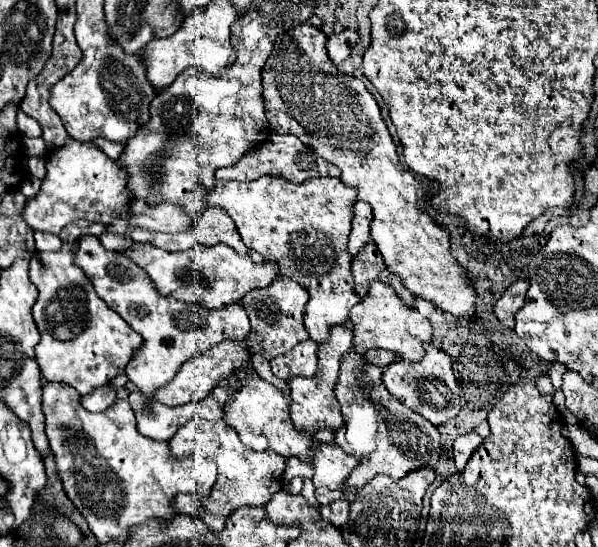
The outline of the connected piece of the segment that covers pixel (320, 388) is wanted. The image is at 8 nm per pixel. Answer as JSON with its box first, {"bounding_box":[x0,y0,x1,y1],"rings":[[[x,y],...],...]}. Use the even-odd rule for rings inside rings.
{"bounding_box":[289,325,353,435],"rings":[[[337,325],[331,331],[331,339],[327,345],[321,347],[321,365],[317,369],[317,375],[307,379],[307,377],[293,377],[289,381],[291,387],[290,417],[293,425],[297,429],[307,431],[309,435],[315,435],[319,429],[331,429],[331,431],[339,431],[343,425],[343,417],[341,417],[341,409],[339,409],[339,401],[335,399],[333,393],[333,385],[337,381],[339,375],[339,365],[341,365],[341,357],[351,349],[353,341],[353,333],[345,327],[345,325]]]}

